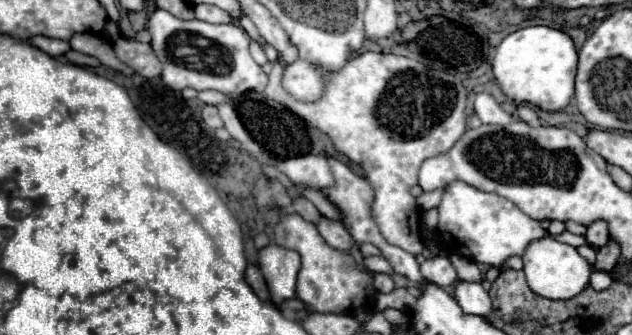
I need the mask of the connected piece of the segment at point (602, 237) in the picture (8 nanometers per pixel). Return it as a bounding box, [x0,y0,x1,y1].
[584,222,610,248]

